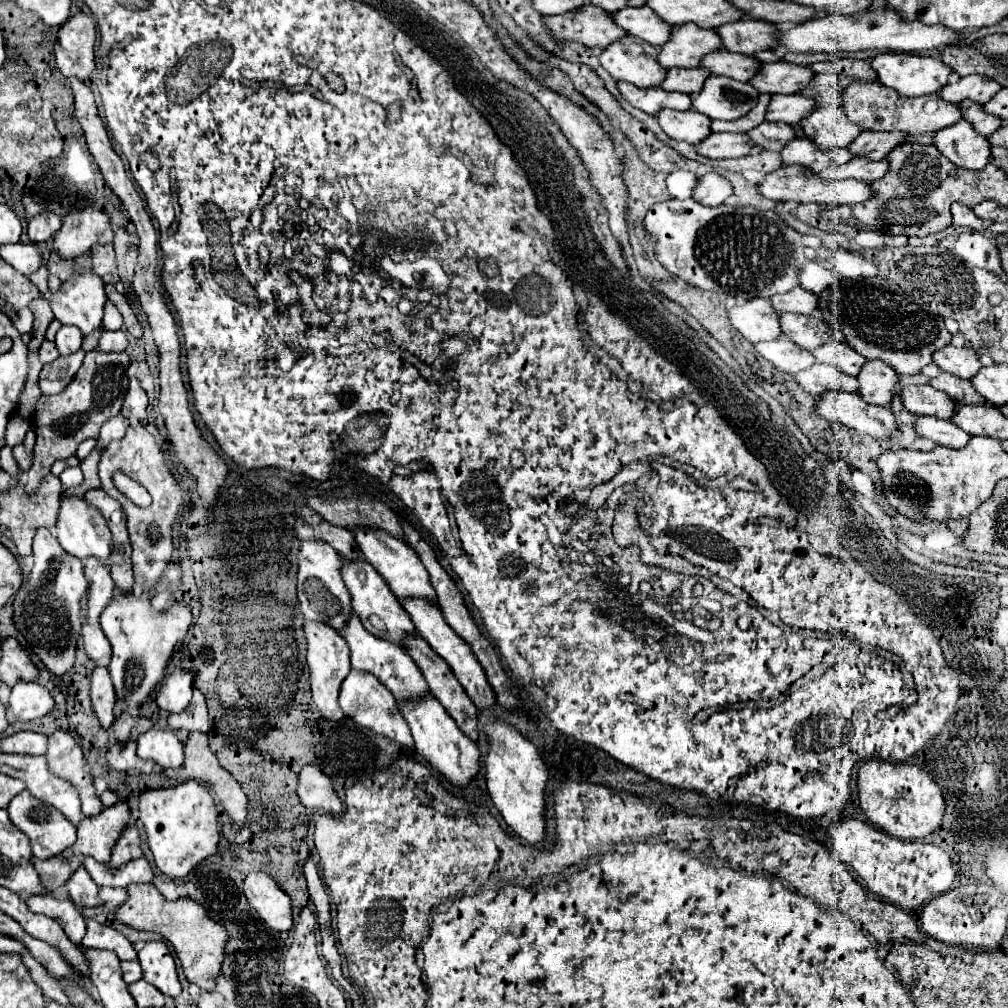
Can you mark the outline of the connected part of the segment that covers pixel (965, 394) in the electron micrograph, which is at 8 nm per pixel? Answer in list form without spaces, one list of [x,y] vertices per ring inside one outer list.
[[[941,372],[939,376],[935,376],[929,382],[929,386],[933,386],[935,390],[941,390],[941,392],[947,392],[953,400],[957,400],[957,406],[985,404],[985,398],[977,396],[977,392],[973,390],[969,380],[961,380],[957,376],[953,376],[953,374],[947,374],[947,372]]]

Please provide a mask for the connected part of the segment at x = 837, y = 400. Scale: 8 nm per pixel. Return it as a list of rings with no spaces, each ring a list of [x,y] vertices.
[[[825,392],[815,402],[815,414],[827,422],[841,422],[851,430],[875,438],[889,438],[897,428],[889,408],[865,404],[851,392]]]

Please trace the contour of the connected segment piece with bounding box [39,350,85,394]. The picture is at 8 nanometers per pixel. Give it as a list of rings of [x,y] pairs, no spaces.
[[[79,350],[77,354],[71,356],[59,356],[53,364],[45,364],[39,376],[39,386],[43,394],[57,394],[61,392],[77,374],[77,370],[83,364],[83,356],[85,352]]]

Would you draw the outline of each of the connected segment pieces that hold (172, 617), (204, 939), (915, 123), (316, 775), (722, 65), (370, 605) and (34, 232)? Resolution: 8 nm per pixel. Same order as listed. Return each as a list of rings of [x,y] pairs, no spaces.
[[[119,594],[101,614],[101,628],[111,642],[113,654],[109,662],[109,674],[119,700],[125,700],[127,710],[135,710],[165,678],[165,666],[175,646],[185,636],[191,624],[191,612],[185,604],[175,604],[169,610],[155,612],[147,600],[133,594]]]
[[[131,884],[125,890],[129,898],[115,910],[115,918],[135,930],[161,934],[175,948],[187,980],[203,990],[213,990],[215,978],[221,974],[223,946],[225,940],[229,940],[225,928],[213,922],[205,908],[191,898],[179,898],[175,902],[165,900],[155,884]]]
[[[853,82],[841,90],[841,106],[849,122],[869,132],[903,132],[907,136],[923,136],[927,132],[943,130],[961,120],[959,104],[943,104],[939,94],[919,98],[905,98],[877,82]]]
[[[313,764],[301,768],[297,794],[301,804],[309,810],[323,810],[331,814],[343,812],[343,802],[337,798],[331,780]]]
[[[715,50],[701,60],[701,68],[709,70],[713,76],[727,76],[739,82],[753,78],[759,66],[761,64],[753,56],[741,56],[725,50]]]
[[[361,558],[345,560],[343,566],[341,566],[341,574],[343,574],[343,582],[345,582],[345,586],[351,594],[351,606],[355,610],[355,614],[361,618],[363,626],[371,634],[385,638],[389,642],[399,642],[399,644],[401,644],[401,638],[403,638],[405,632],[415,634],[415,628],[413,628],[409,614],[403,610],[397,596],[389,590],[383,576],[367,560],[361,560]]]
[[[47,212],[47,214],[37,214],[29,222],[27,234],[29,234],[29,240],[33,244],[39,244],[39,242],[47,242],[49,238],[53,238],[59,228],[61,228],[59,216],[55,216],[53,212]]]

